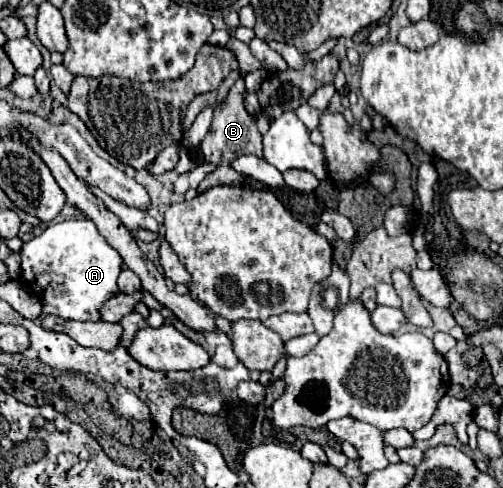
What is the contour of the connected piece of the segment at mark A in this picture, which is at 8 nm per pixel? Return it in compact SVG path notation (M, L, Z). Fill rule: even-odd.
M66 219L62 223L50 223L42 235L34 237L32 241L22 245L22 281L38 295L42 301L42 313L44 315L58 315L64 319L74 321L98 321L98 309L100 305L116 295L118 285L116 279L120 275L122 259L114 247L108 245L108 241L100 235L96 225L90 219Z

